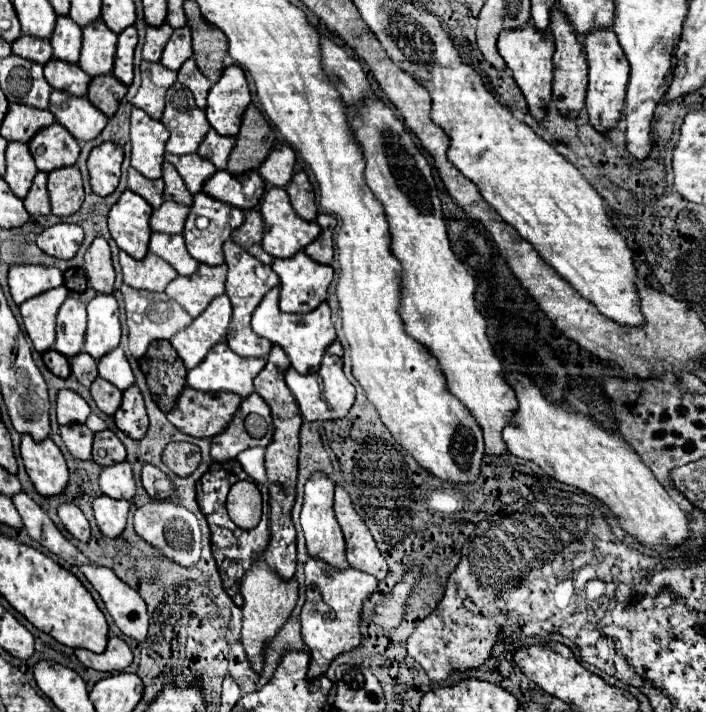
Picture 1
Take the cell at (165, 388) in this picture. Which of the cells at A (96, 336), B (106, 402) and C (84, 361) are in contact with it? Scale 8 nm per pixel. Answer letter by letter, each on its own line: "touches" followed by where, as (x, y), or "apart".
A: apart
B: apart
C: apart

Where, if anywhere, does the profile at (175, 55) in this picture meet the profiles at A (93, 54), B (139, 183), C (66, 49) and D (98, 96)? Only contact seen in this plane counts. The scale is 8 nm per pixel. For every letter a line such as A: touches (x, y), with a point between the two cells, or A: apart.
A: apart
B: apart
C: apart
D: apart

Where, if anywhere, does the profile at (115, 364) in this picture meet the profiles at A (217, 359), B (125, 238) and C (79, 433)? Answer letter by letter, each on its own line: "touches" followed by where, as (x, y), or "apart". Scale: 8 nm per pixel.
A: apart
B: apart
C: apart

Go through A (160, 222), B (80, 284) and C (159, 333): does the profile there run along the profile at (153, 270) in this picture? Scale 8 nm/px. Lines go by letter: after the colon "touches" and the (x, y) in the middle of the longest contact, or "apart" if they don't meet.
A: apart
B: apart
C: touches (134, 287)

